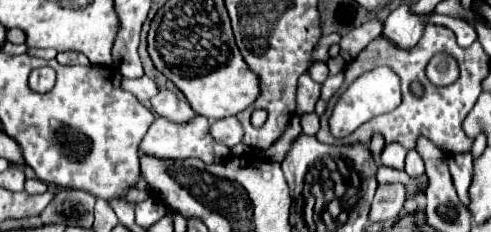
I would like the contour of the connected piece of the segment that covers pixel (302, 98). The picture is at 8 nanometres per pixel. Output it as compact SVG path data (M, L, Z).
M308 71L300 77L300 81L298 81L298 97L296 97L296 101L298 101L296 113L298 115L314 111L314 105L320 99L320 89L322 89L322 85L316 83L316 81L312 81Z

